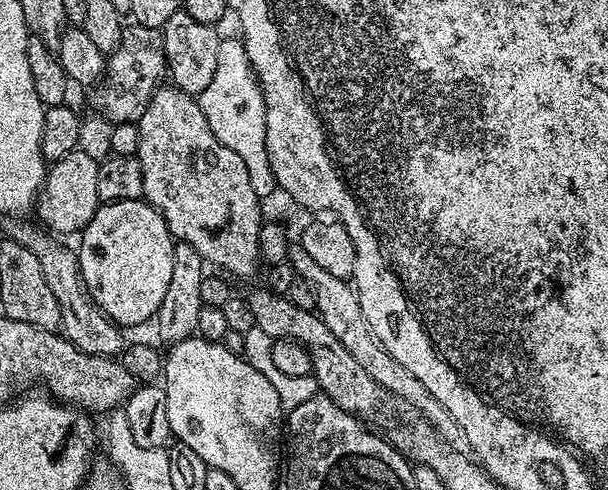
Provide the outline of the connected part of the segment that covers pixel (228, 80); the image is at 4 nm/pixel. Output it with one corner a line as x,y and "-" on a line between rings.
222,37
219,44
219,64
215,64
215,76
211,84
203,88
199,101
211,132
215,132
215,140
219,140
219,144
227,144
231,152
243,159
247,177
251,180
251,188
255,188
257,197
261,199
275,190
278,184
271,172
271,160
267,160
267,120
263,92
249,63
245,43
240,37

